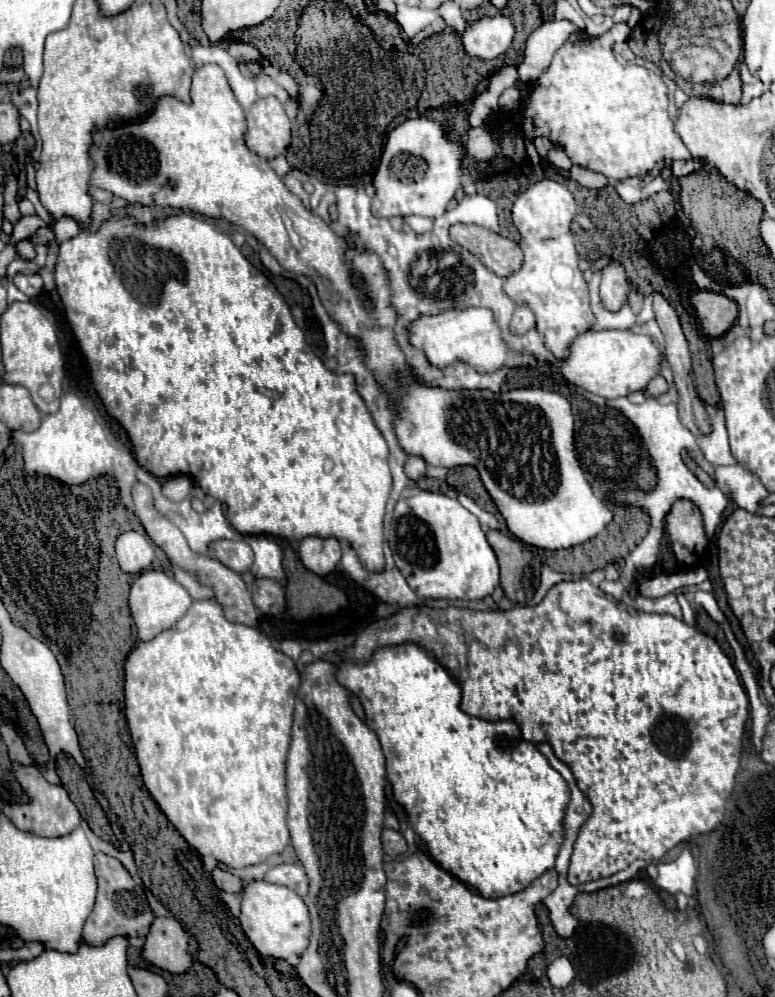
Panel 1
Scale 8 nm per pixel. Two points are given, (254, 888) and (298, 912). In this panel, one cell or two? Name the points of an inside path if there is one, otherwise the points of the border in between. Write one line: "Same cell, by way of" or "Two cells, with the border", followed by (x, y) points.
Same cell, by way of (259, 902), (285, 907)

